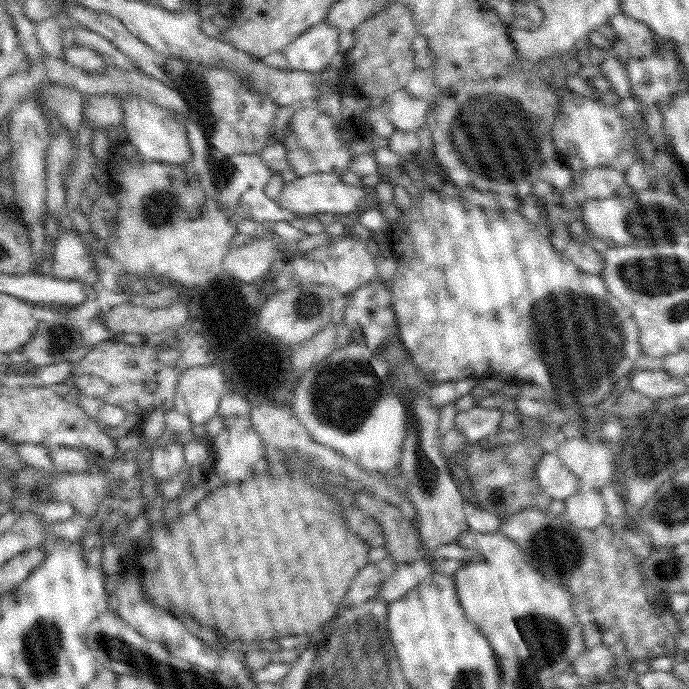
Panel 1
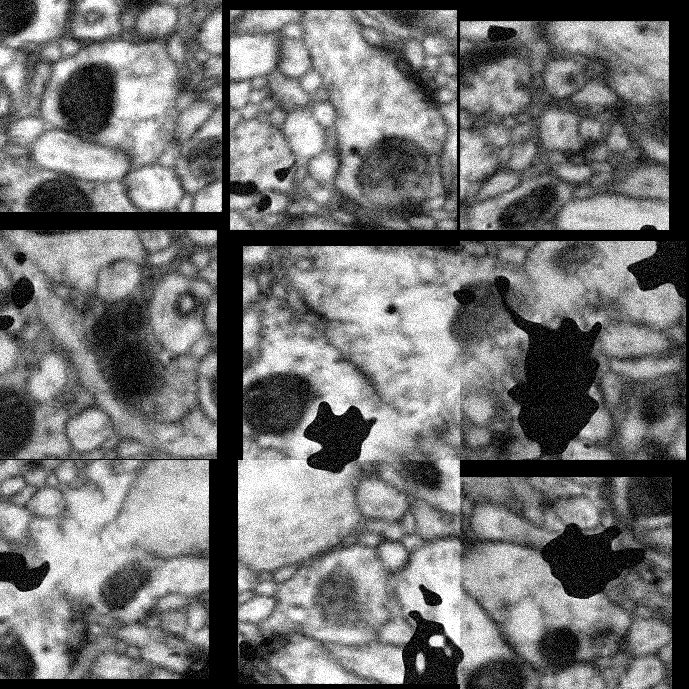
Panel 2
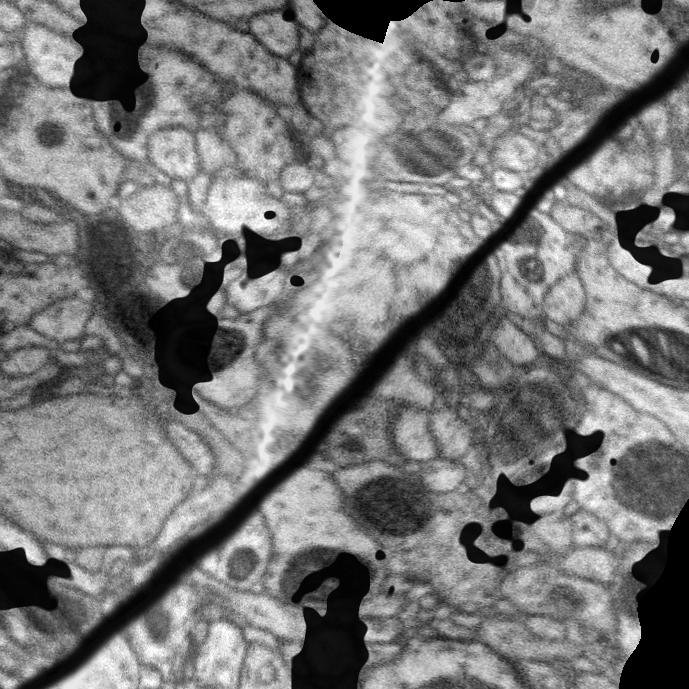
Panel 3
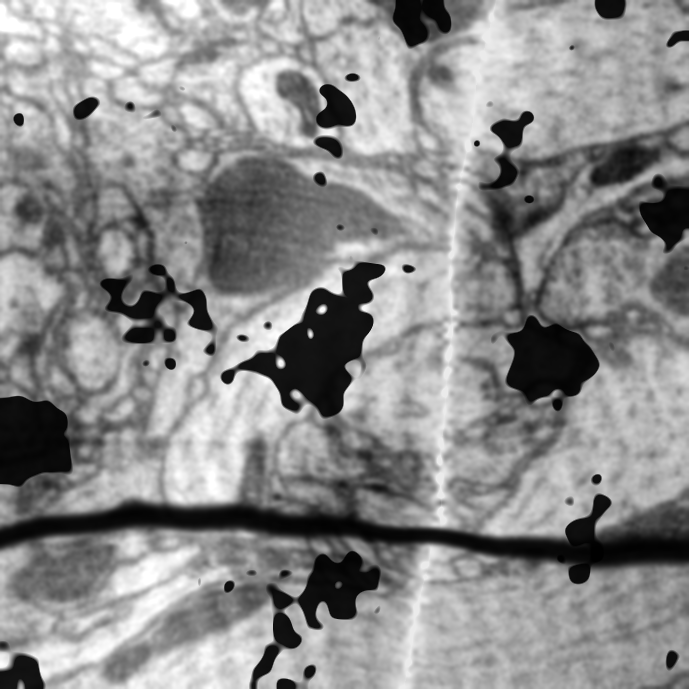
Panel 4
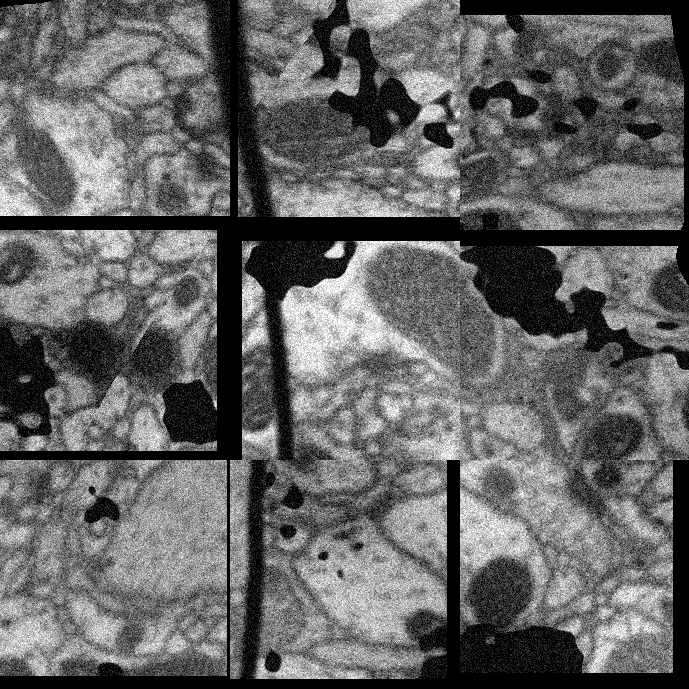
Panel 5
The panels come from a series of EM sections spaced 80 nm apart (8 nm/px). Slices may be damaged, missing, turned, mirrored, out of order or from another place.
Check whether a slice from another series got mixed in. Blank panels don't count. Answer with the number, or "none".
4

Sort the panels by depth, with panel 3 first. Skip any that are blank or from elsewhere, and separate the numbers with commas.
3, 1, 5, 2

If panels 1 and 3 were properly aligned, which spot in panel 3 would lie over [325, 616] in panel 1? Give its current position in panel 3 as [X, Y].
[154, 534]

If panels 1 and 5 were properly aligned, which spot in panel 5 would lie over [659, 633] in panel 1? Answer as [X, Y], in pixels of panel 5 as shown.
[609, 546]

